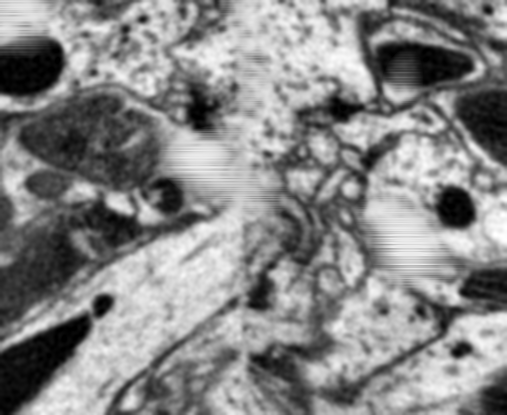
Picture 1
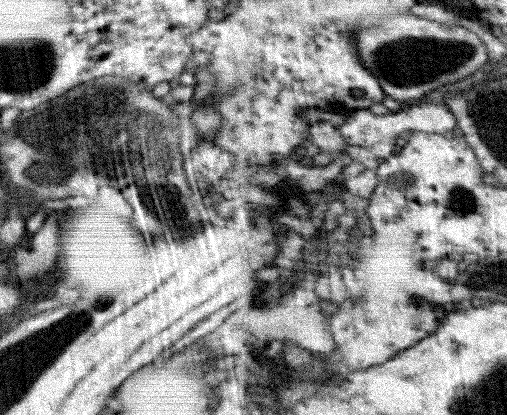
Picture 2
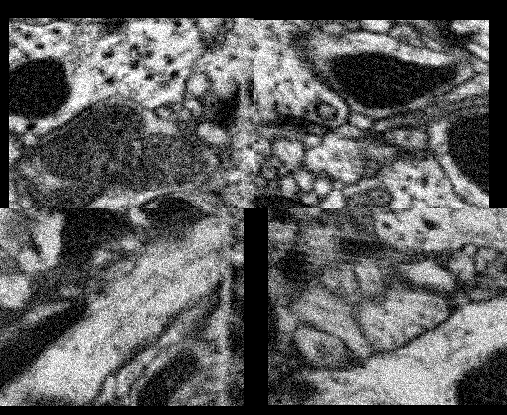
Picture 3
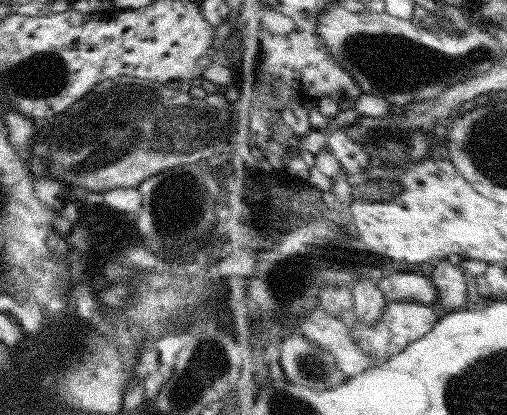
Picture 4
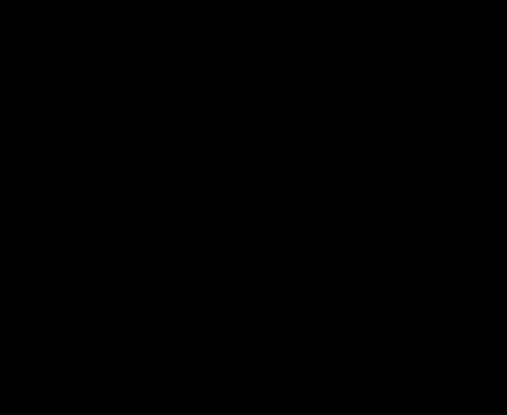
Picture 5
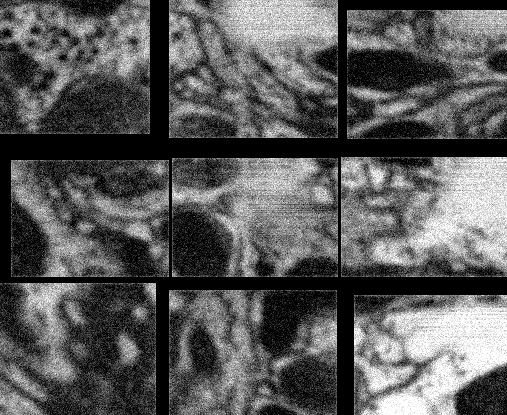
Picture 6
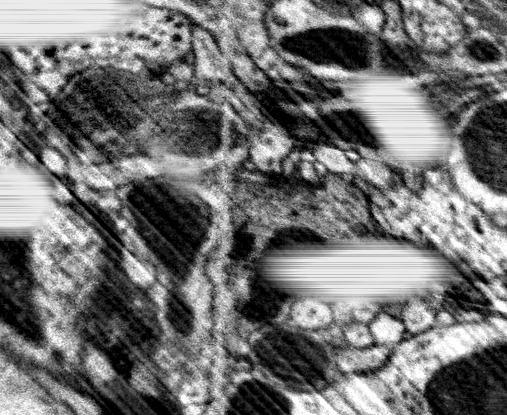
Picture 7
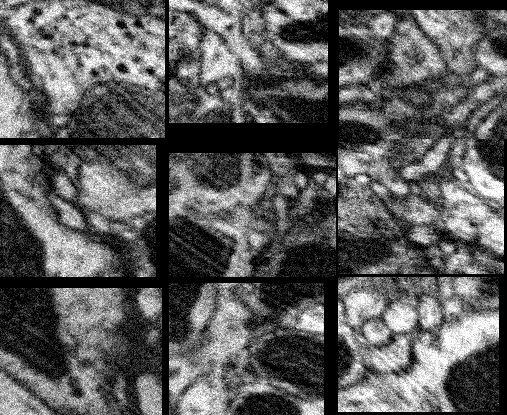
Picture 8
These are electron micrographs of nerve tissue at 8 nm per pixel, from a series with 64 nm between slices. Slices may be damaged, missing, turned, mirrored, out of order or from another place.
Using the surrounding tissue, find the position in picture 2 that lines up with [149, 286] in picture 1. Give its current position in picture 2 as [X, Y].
[151, 284]

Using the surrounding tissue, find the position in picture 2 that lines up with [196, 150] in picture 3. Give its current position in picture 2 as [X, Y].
[188, 131]

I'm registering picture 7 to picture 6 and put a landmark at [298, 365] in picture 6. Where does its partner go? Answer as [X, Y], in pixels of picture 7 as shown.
[277, 338]

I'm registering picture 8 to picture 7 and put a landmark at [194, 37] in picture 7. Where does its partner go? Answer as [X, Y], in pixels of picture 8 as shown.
[201, 36]

